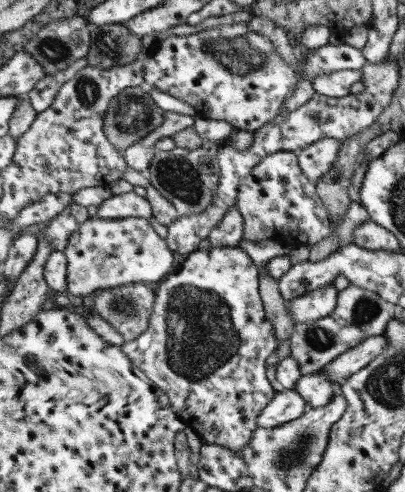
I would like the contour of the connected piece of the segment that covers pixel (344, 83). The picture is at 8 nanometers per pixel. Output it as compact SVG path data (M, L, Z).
M361 69L357 70L337 70L337 72L329 72L323 76L313 76L311 86L313 92L330 96L333 98L341 98L350 94L349 88L355 82L363 81L363 73Z

